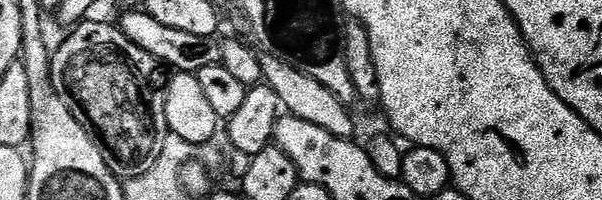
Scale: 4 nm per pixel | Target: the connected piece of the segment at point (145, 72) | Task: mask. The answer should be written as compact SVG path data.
M87 18L73 29L74 32L58 49L53 49L50 57L52 86L56 94L72 110L72 118L88 130L88 134L97 138L109 153L106 161L108 170L119 180L125 182L132 178L140 178L140 174L148 174L152 166L160 158L160 150L164 150L164 142L171 135L166 117L167 77L162 77L163 69L152 54L140 50L122 32L121 27L105 24L102 20Z

